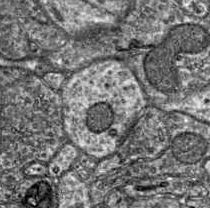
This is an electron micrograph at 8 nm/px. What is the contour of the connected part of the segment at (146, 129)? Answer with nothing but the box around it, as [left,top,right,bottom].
[92,104,168,179]

